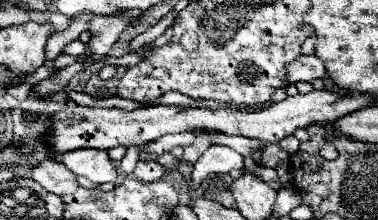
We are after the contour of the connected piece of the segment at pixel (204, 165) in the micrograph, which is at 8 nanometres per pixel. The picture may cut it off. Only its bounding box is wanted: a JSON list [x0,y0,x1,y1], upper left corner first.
[188,145,244,195]

